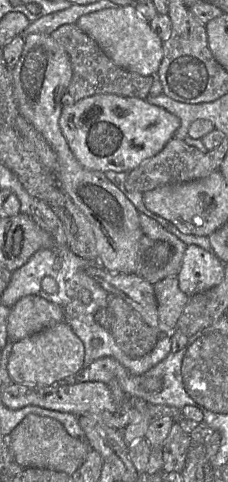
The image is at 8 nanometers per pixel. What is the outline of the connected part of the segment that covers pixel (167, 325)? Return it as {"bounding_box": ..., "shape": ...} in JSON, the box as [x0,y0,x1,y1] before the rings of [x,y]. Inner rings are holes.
{"bounding_box":[153,276,190,334],"shape":[[[169,276],[153,284],[157,301],[159,330],[171,334],[176,327],[190,296],[179,288],[177,276]]]}

